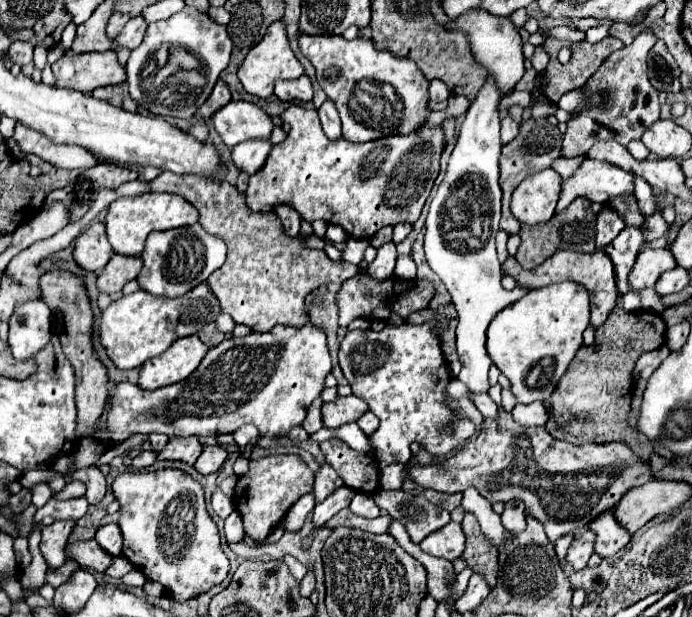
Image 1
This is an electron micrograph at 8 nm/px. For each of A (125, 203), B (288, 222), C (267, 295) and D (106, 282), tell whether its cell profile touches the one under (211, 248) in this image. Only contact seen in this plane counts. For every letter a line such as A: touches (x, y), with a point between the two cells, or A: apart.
A: touches (164, 230)
B: apart
C: touches (224, 244)
D: touches (141, 267)

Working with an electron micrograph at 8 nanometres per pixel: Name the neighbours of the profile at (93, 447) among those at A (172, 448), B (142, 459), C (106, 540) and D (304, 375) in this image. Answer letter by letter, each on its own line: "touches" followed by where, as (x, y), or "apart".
A: apart
B: apart
C: apart
D: touches (98, 443)

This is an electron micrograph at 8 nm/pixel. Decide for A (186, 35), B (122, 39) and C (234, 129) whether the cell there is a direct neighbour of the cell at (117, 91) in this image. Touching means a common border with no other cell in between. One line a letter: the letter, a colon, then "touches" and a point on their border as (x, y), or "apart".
A: touches (129, 94)
B: apart
C: apart

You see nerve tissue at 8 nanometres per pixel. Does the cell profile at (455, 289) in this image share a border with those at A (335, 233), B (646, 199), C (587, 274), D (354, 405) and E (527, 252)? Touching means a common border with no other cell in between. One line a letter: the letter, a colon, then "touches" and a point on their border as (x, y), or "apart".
A: apart
B: apart
C: touches (522, 287)
D: apart
E: apart

